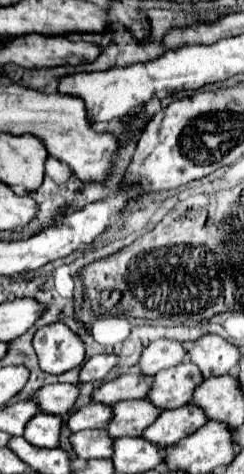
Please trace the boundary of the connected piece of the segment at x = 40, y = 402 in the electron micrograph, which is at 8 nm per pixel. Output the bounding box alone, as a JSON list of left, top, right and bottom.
[31,383,77,415]

